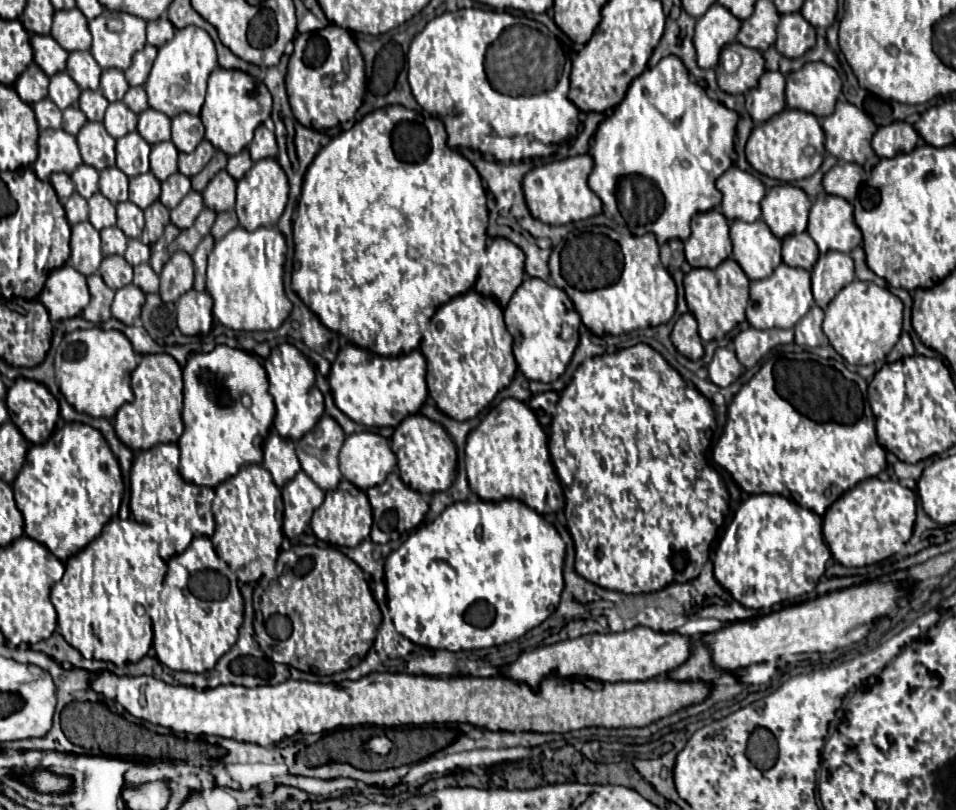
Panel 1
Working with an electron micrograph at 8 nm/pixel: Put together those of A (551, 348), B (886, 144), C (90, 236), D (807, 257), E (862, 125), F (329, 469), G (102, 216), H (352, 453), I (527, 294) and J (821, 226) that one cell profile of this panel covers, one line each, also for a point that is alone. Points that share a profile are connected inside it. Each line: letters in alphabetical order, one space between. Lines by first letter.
A I
B
C
D
E
F
G
H
J

